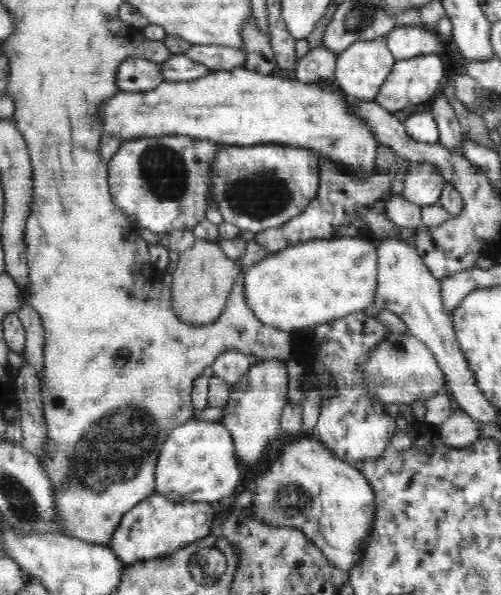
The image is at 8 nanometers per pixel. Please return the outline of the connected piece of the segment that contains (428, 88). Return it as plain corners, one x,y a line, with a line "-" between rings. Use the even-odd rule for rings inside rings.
430,53
397,60
395,66
392,67
391,74
387,76
382,87
380,87
377,104
394,114
394,110
402,110
404,106
410,106
410,104
419,105
420,102
429,101
438,92
440,82
444,78
445,62
442,62
443,58
443,54

